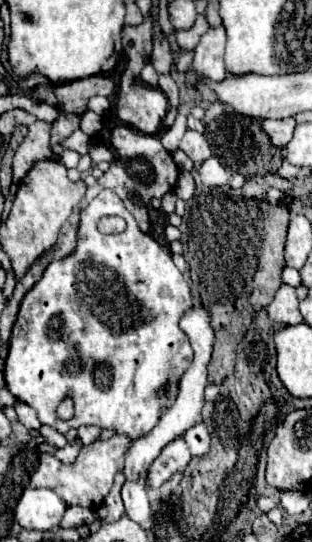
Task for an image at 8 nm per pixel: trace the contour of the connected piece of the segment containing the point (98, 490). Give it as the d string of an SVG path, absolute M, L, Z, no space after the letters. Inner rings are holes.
M111 436L109 440L95 440L89 446L79 450L79 456L73 464L63 464L53 454L39 456L39 468L31 476L31 488L49 488L63 498L67 506L83 506L83 508L99 508L105 496L109 494L115 474L123 470L125 454L131 446L131 438L127 436Z

